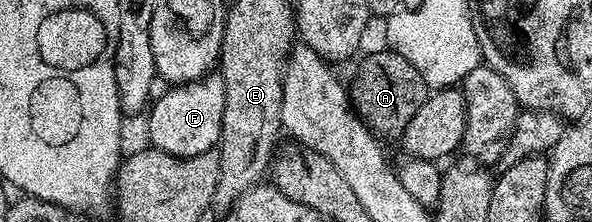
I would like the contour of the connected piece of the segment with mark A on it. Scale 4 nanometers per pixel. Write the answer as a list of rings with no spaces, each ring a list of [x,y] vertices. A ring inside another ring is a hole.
[[[390,50],[371,52],[359,64],[355,72],[355,81],[349,84],[352,105],[359,113],[364,124],[372,132],[383,136],[402,137],[405,126],[413,122],[413,114],[421,110],[426,102],[429,89],[425,78],[401,54]],[[383,135],[383,136],[382,136]]]

